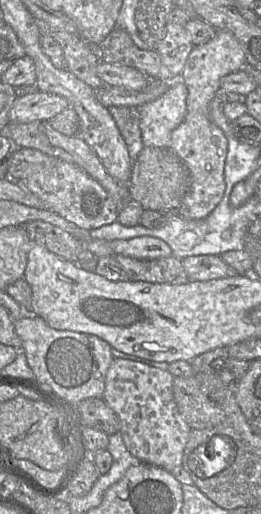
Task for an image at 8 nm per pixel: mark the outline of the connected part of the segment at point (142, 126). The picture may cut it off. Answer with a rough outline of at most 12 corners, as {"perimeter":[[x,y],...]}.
{"perimeter":[[172,81],[138,108],[108,108],[133,162],[144,147],[170,147],[188,89]]}

